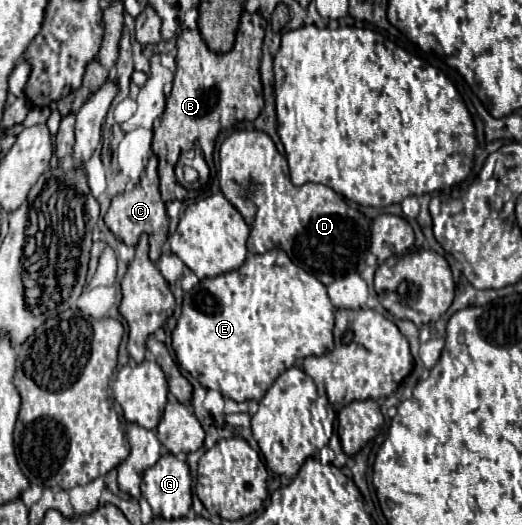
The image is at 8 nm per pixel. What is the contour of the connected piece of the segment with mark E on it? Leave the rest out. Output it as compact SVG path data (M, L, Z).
M282 249L264 255L248 255L236 271L202 279L184 295L182 315L172 331L172 349L178 365L184 367L204 389L220 391L234 401L260 401L268 387L294 365L300 357L324 355L334 349L334 305L326 295L326 287L310 273L290 261Z

